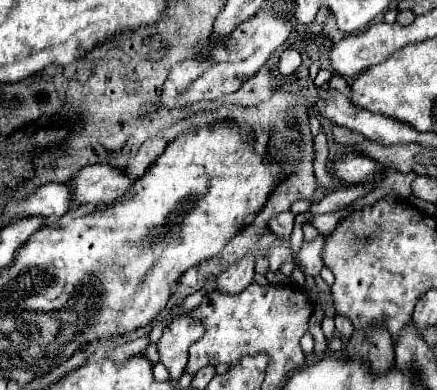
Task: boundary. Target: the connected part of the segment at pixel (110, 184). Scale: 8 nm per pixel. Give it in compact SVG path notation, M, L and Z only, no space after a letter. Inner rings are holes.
M94 164L84 166L72 180L72 202L76 206L80 204L94 204L94 206L108 206L116 198L120 198L128 188L134 184L122 170L106 166L106 164Z

